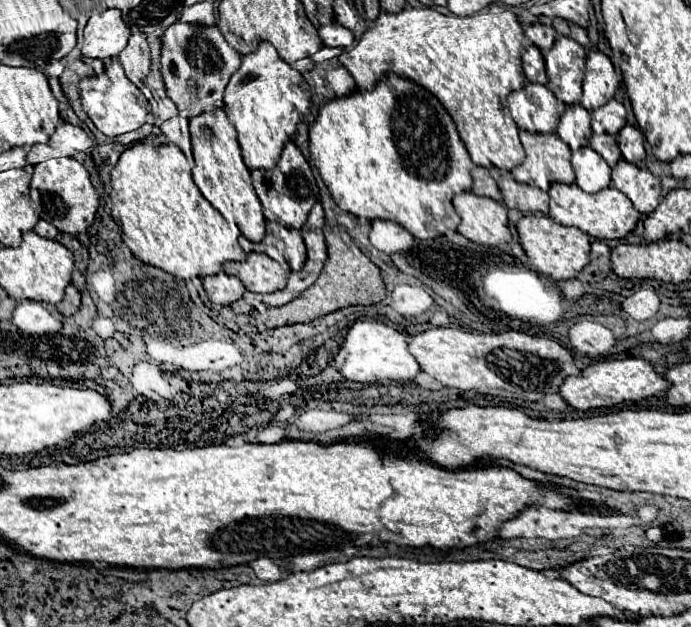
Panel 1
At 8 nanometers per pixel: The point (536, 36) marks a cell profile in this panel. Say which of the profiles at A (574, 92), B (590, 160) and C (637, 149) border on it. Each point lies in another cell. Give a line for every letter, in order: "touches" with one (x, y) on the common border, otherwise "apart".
A: touches (552, 44)
B: apart
C: apart

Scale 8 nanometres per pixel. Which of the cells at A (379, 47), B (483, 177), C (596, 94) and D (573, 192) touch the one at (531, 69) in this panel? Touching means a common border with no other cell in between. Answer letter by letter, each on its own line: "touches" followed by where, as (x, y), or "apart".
A: touches (522, 63)
B: apart
C: apart
D: apart

